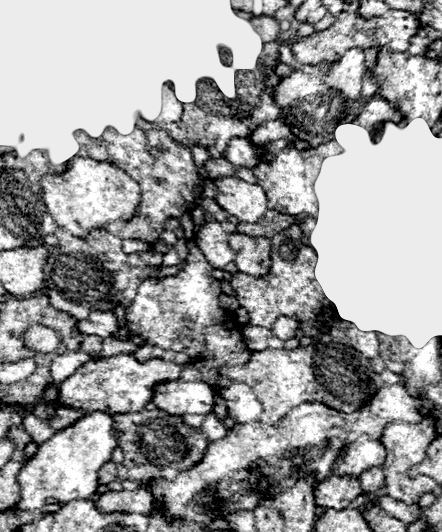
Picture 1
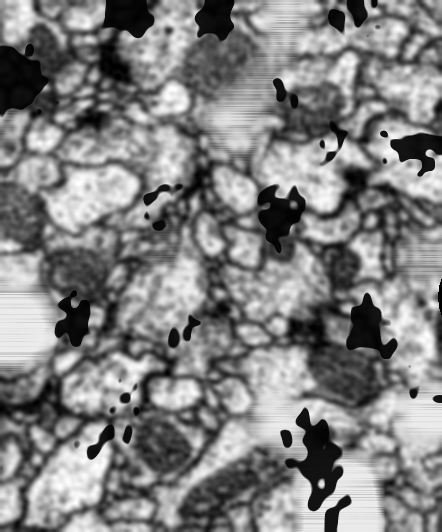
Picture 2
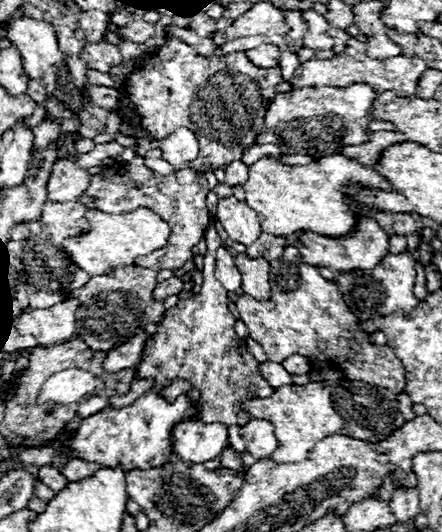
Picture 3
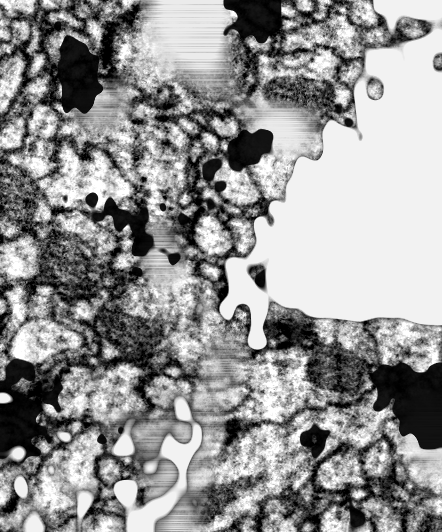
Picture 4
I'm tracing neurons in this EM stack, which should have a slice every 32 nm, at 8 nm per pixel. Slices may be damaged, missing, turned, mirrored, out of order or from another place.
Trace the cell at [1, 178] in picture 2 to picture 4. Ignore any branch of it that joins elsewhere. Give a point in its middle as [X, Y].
[11, 180]

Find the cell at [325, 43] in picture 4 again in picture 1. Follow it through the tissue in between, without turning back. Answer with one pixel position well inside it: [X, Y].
[346, 33]

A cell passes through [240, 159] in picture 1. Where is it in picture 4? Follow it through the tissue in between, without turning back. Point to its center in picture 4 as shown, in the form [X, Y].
[226, 127]

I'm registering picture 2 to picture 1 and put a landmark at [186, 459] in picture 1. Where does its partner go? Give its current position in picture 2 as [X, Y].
[185, 459]

